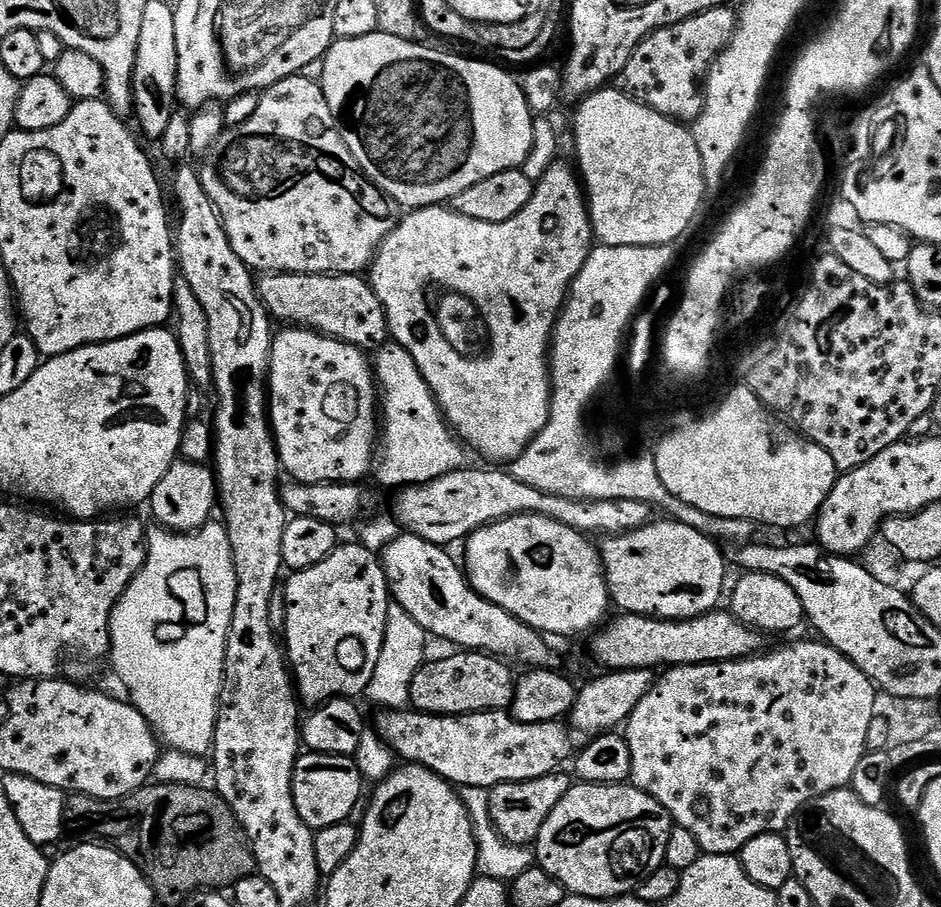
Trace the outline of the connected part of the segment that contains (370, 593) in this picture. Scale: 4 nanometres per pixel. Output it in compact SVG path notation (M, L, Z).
M359 542L341 543L327 558L318 562L318 566L291 573L287 580L283 585L286 622L282 640L299 699L319 706L337 698L356 698L359 692L360 695L367 693L382 651L390 603L381 557Z

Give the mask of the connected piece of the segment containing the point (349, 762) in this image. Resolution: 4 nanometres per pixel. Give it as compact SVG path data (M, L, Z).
M309 752L297 756L292 775L294 806L308 827L319 830L345 823L360 800L362 777L355 759L350 756L331 756L325 752Z

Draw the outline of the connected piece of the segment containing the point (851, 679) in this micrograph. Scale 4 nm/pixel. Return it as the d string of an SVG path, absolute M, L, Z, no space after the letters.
M804 640L801 644L790 645L789 648L776 648L773 652L765 651L763 654L745 656L742 660L669 667L665 671L668 673L653 683L646 698L642 698L638 706L634 706L622 732L630 746L631 787L642 790L650 798L658 801L672 817L675 827L690 830L690 834L694 834L698 841L701 853L709 856L736 856L744 849L746 842L750 842L750 838L758 838L758 834L771 832L783 833L792 819L810 801L851 785L854 770L867 752L866 734L869 733L870 722L878 715L876 708L878 689L872 683L872 679L862 670L858 670L858 666L854 666L854 662L847 660L838 649L827 642L816 640Z

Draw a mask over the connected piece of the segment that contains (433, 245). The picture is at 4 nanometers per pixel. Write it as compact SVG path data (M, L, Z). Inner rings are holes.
M563 162L552 164L535 181L530 202L506 222L478 222L448 206L418 208L409 211L380 245L372 261L370 283L388 315L391 339L414 358L449 429L473 453L481 452L492 462L511 462L548 424L552 334L576 275L593 247L586 193L577 173Z

